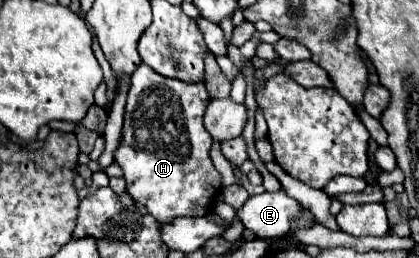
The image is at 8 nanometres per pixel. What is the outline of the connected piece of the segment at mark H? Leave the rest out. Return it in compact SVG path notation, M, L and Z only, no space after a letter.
M145 63L131 75L121 143L113 157L125 173L125 191L159 223L183 215L207 215L211 201L223 189L221 175L209 157L213 141L203 127L203 113L209 101L211 97L203 83L165 79Z

